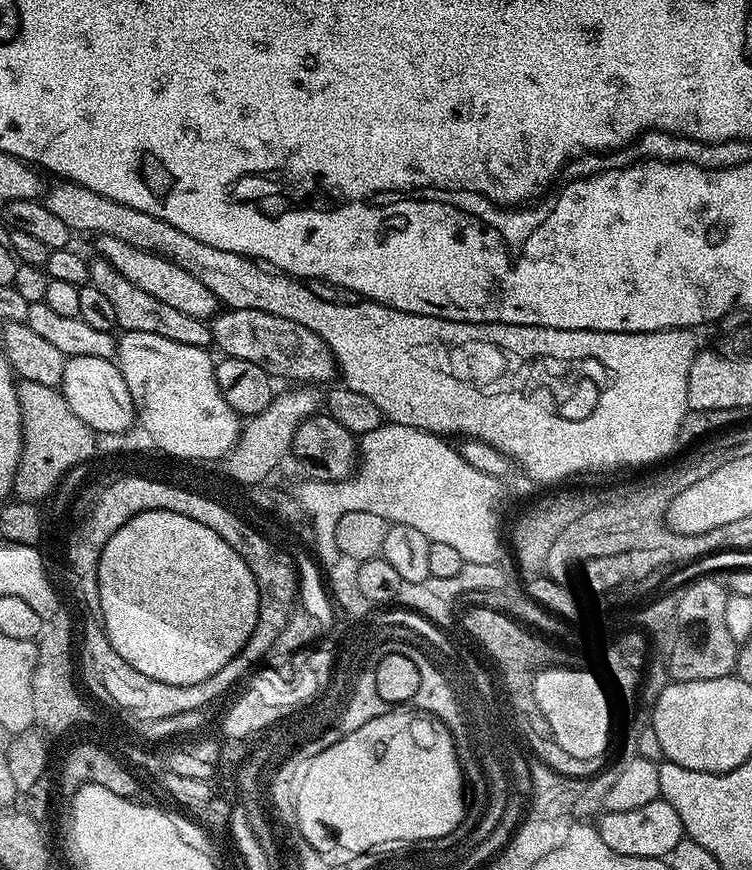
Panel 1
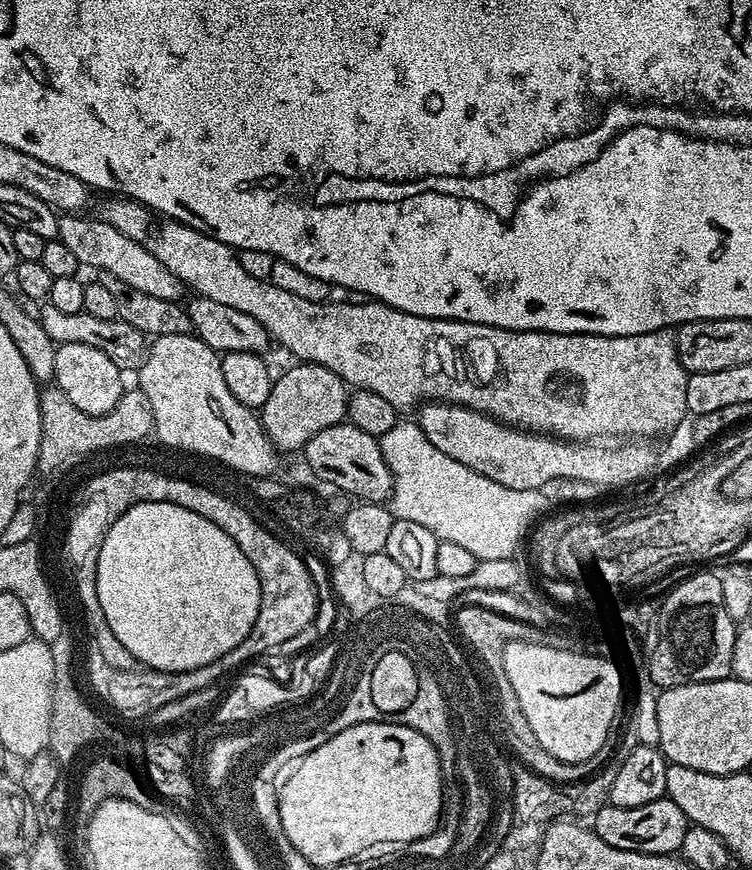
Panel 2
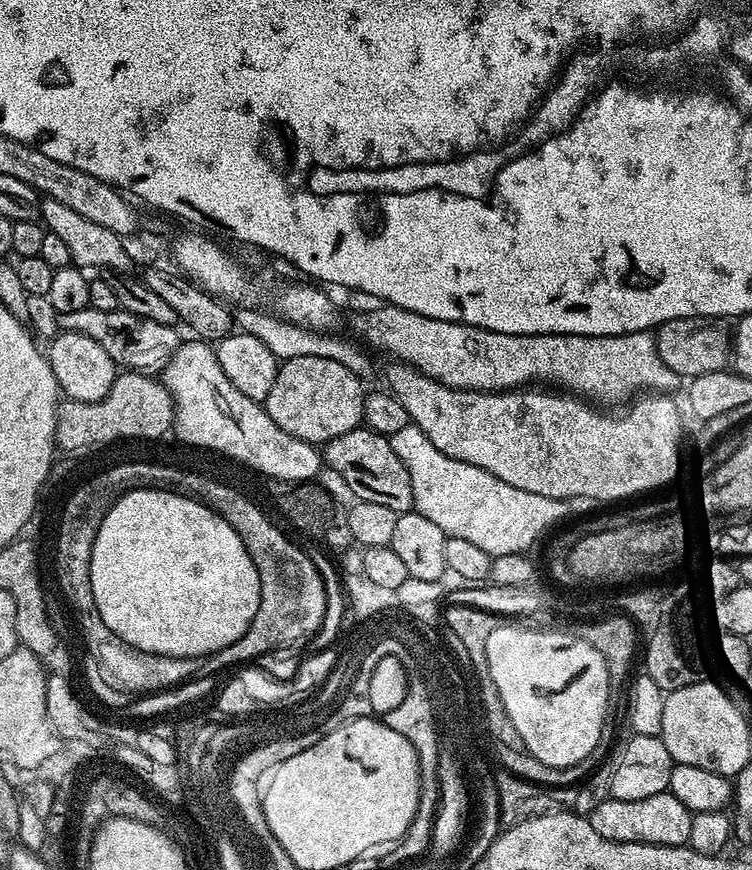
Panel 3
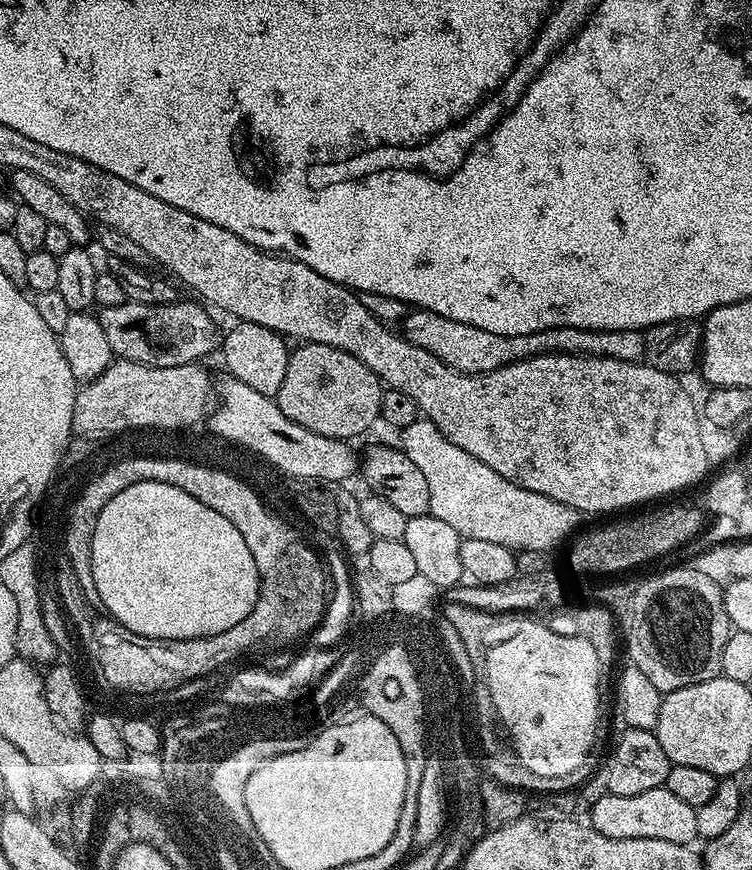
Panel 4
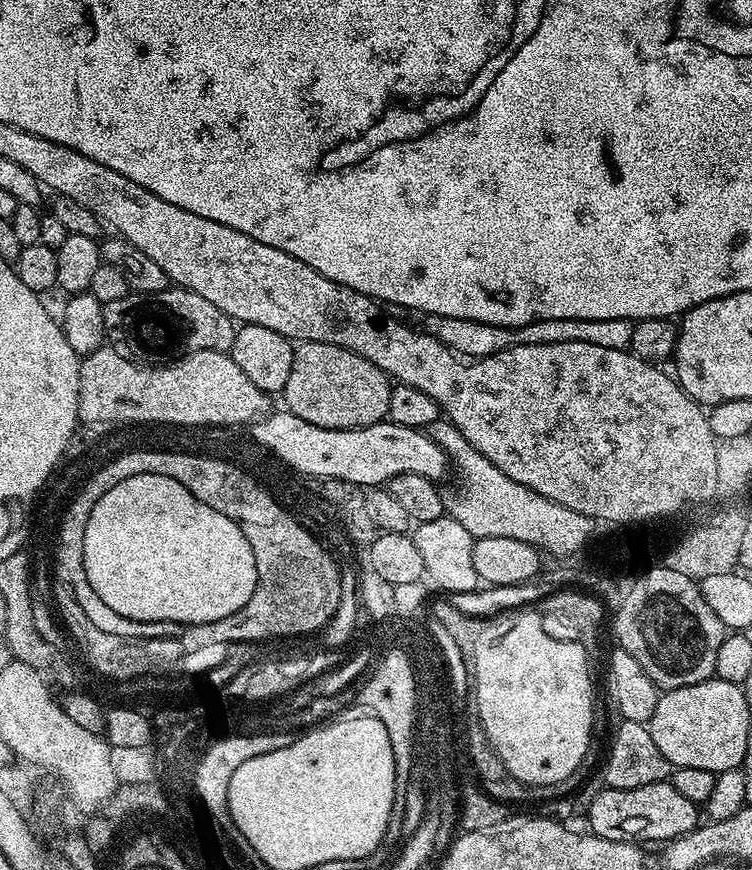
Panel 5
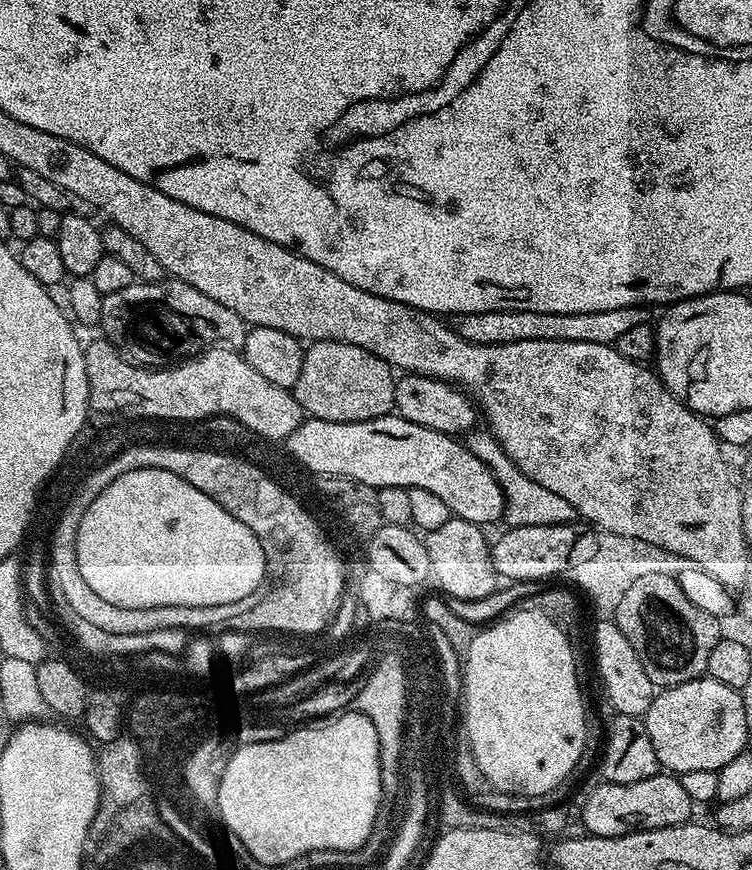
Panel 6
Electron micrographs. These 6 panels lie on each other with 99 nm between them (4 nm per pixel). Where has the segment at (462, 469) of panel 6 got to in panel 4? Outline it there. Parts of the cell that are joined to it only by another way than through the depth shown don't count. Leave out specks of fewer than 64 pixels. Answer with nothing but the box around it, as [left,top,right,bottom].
[215,375,358,480]

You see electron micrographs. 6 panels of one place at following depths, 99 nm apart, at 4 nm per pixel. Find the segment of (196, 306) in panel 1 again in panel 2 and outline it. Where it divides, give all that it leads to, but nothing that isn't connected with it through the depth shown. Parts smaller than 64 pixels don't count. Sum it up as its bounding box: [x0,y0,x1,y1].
[58,214,184,301]

